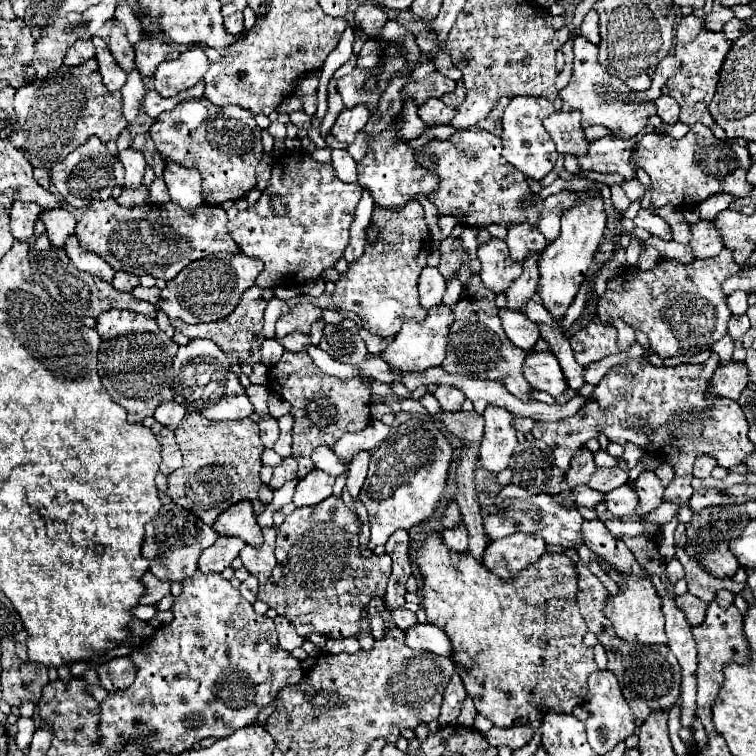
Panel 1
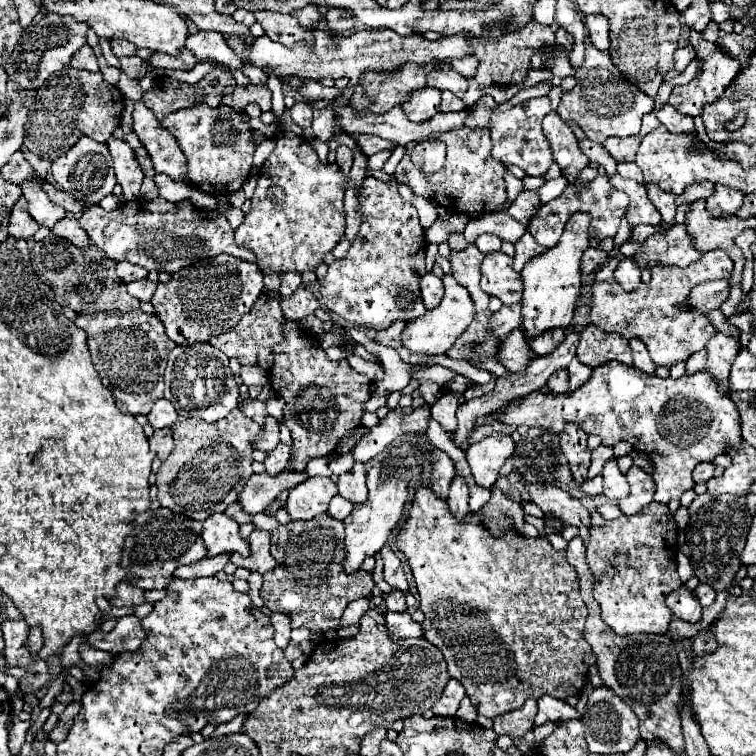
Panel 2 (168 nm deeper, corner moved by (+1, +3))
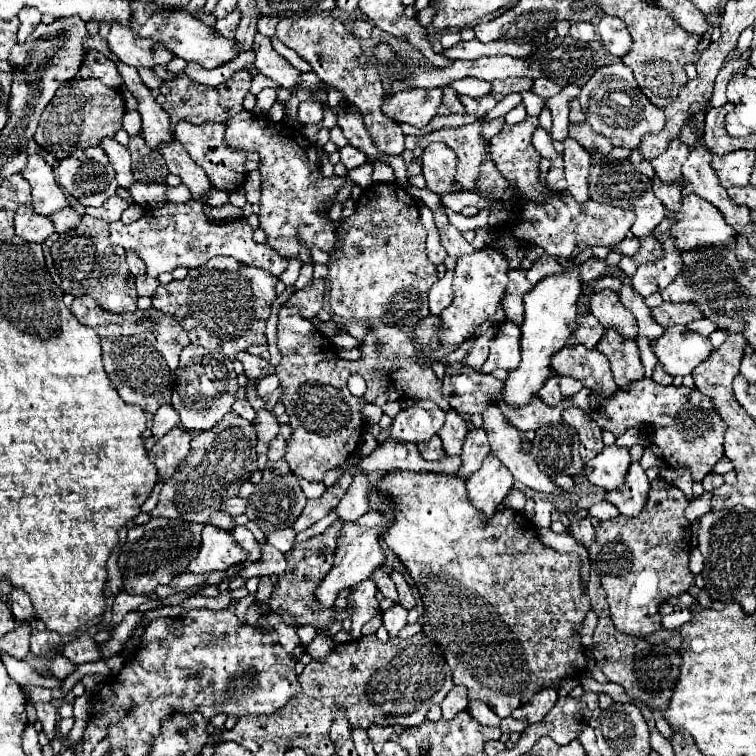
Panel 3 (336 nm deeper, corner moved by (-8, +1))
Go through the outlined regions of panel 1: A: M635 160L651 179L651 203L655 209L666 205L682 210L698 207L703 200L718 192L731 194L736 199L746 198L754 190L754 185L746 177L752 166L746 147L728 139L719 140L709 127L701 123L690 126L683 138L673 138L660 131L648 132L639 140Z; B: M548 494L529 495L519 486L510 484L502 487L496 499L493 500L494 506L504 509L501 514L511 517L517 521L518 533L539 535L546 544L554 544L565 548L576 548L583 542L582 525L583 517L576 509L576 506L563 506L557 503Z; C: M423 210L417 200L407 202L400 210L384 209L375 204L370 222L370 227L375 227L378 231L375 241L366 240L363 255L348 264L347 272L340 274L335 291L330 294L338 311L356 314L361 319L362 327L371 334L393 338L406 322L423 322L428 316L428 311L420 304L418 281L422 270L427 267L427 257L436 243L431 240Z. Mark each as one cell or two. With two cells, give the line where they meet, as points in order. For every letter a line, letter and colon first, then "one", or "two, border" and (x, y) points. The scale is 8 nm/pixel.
A: one
B: one
C: one

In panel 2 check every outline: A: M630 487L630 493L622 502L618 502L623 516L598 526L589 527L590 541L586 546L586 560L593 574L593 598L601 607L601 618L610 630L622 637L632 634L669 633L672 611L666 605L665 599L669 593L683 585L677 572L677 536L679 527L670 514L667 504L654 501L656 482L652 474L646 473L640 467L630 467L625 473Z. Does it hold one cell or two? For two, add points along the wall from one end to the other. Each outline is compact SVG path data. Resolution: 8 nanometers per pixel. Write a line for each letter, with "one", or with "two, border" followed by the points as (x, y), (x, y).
A: two, border (653, 501), (633, 515), (624, 515)

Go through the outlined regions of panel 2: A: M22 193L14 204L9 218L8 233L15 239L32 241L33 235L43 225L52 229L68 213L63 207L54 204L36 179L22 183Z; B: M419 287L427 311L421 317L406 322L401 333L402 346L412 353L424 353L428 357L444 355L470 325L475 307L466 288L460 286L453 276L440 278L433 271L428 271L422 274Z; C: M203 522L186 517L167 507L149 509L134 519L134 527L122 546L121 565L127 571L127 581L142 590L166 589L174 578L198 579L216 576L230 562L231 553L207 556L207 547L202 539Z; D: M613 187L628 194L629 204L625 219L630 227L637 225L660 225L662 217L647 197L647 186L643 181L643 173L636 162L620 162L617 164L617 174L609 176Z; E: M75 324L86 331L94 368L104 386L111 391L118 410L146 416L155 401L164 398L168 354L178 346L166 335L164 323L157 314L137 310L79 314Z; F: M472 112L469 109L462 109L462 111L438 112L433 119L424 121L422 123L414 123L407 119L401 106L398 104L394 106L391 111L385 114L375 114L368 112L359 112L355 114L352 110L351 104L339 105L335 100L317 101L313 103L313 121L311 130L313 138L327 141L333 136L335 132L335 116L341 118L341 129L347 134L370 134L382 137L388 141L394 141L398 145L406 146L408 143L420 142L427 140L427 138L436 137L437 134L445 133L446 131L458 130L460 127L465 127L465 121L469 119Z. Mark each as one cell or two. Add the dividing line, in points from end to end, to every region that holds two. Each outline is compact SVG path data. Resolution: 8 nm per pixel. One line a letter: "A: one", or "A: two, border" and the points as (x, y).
A: two, border (23, 195), (27, 201), (27, 211), (40, 225)
B: two, border (441, 278), (443, 289), (441, 299), (438, 304), (427, 310)
C: two, border (207, 556), (202, 556), (189, 564), (180, 565), (174, 572), (175, 577)
D: two, border (617, 174), (633, 178), (643, 184)
E: one
F: two, border (313, 108), (322, 108), (329, 105), (334, 110), (335, 115)

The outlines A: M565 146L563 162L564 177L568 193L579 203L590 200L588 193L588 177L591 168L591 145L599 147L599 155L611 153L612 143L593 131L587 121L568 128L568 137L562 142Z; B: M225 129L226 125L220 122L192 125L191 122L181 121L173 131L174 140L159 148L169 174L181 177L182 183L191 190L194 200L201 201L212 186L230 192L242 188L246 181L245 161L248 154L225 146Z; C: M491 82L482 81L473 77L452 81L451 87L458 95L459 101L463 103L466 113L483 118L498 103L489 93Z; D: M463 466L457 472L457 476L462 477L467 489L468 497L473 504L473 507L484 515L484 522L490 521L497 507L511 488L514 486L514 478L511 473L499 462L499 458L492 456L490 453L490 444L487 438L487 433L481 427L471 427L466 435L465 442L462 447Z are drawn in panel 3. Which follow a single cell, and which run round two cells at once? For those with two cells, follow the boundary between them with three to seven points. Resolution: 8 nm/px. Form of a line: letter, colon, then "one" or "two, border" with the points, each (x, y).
A: two, border (568, 136), (573, 137), (585, 149), (590, 151)
B: two, border (174, 140), (176, 139), (182, 145), (188, 155), (204, 171), (211, 186)
C: two, border (488, 94), (478, 97), (466, 94), (458, 96)
D: two, border (489, 452), (479, 467), (471, 472), (465, 480)

